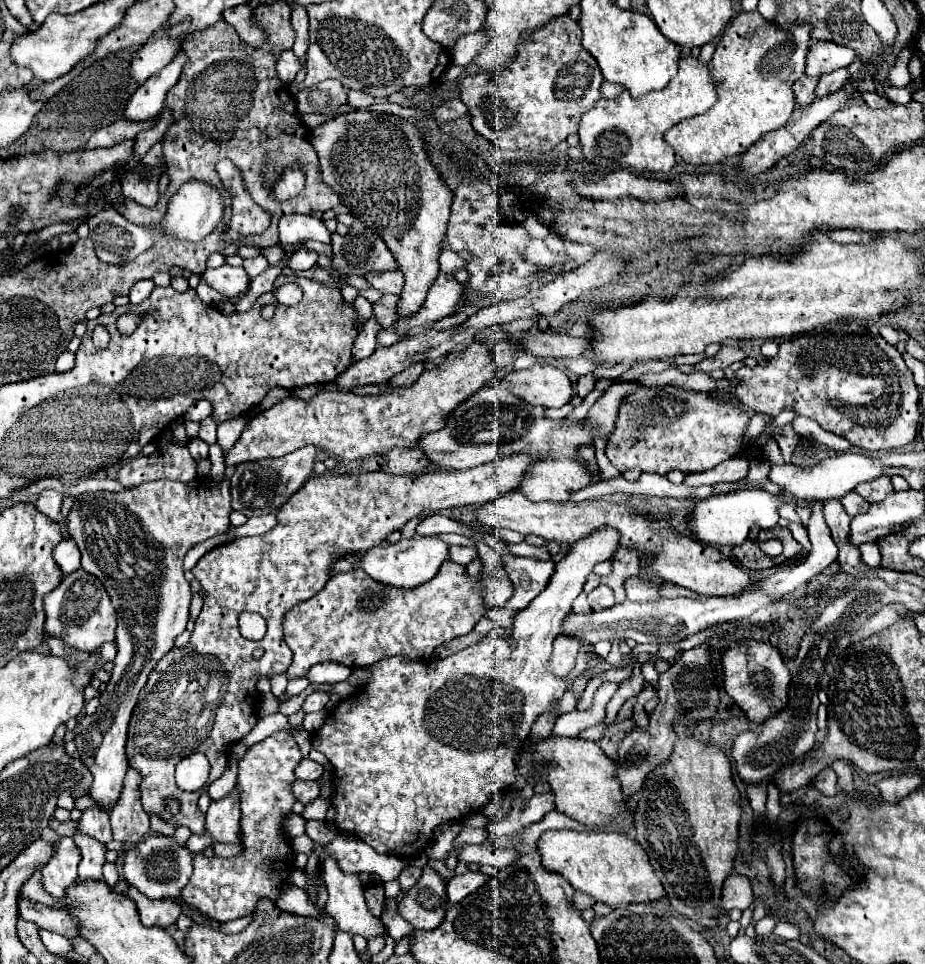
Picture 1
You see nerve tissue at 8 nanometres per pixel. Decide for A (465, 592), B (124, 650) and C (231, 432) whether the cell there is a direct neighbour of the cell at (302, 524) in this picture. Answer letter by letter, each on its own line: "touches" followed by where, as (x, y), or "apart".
A: touches (286, 615)
B: touches (136, 705)
C: apart

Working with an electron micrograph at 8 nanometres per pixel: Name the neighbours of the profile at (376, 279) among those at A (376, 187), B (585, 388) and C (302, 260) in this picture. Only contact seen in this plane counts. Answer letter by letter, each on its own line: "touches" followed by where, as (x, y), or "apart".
A: touches (402, 278)
B: apart
C: apart

